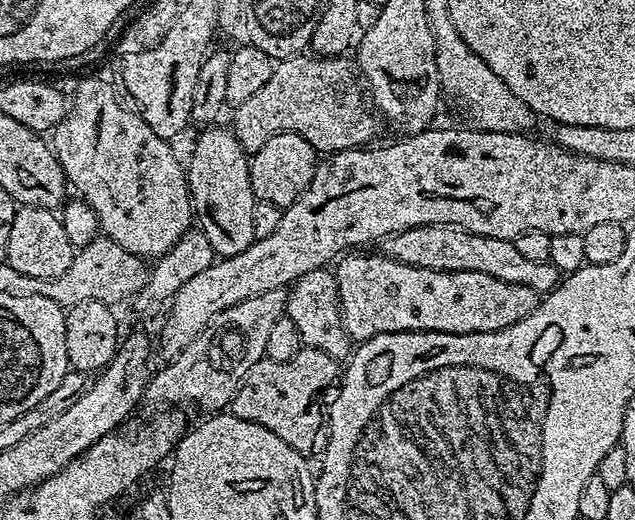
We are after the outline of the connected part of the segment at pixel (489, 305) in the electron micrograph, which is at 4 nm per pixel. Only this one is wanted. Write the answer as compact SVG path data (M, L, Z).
M354 250L343 255L336 267L344 330L354 342L389 332L504 330L520 322L520 318L528 318L540 299L532 286L500 282L500 278L492 278L492 274L428 270L408 266L391 256L365 256L362 252L365 251Z

